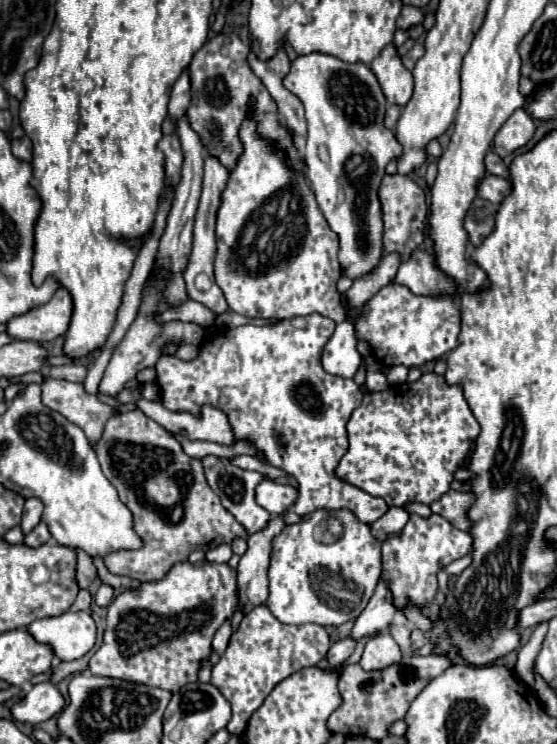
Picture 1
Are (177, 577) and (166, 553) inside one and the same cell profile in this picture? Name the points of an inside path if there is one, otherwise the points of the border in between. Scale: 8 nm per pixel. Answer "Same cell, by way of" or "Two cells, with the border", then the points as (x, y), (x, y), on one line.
Two cells, with the border (142, 584), (160, 581), (167, 575), (173, 565), (184, 563), (188, 560)

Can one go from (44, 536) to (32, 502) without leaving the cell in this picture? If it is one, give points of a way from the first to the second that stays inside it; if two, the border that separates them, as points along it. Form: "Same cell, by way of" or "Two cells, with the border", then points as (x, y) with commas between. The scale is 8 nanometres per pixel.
Two cells, with the border (25, 534), (30, 533), (42, 520)

